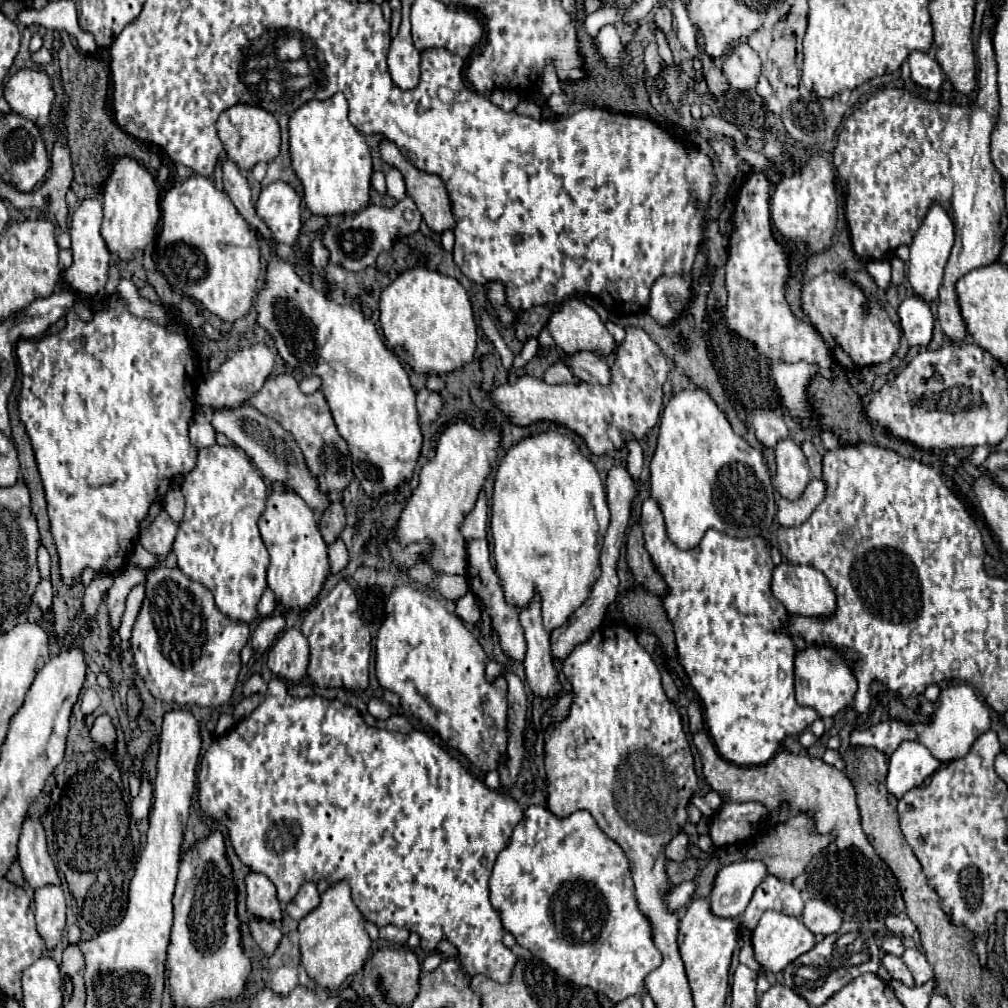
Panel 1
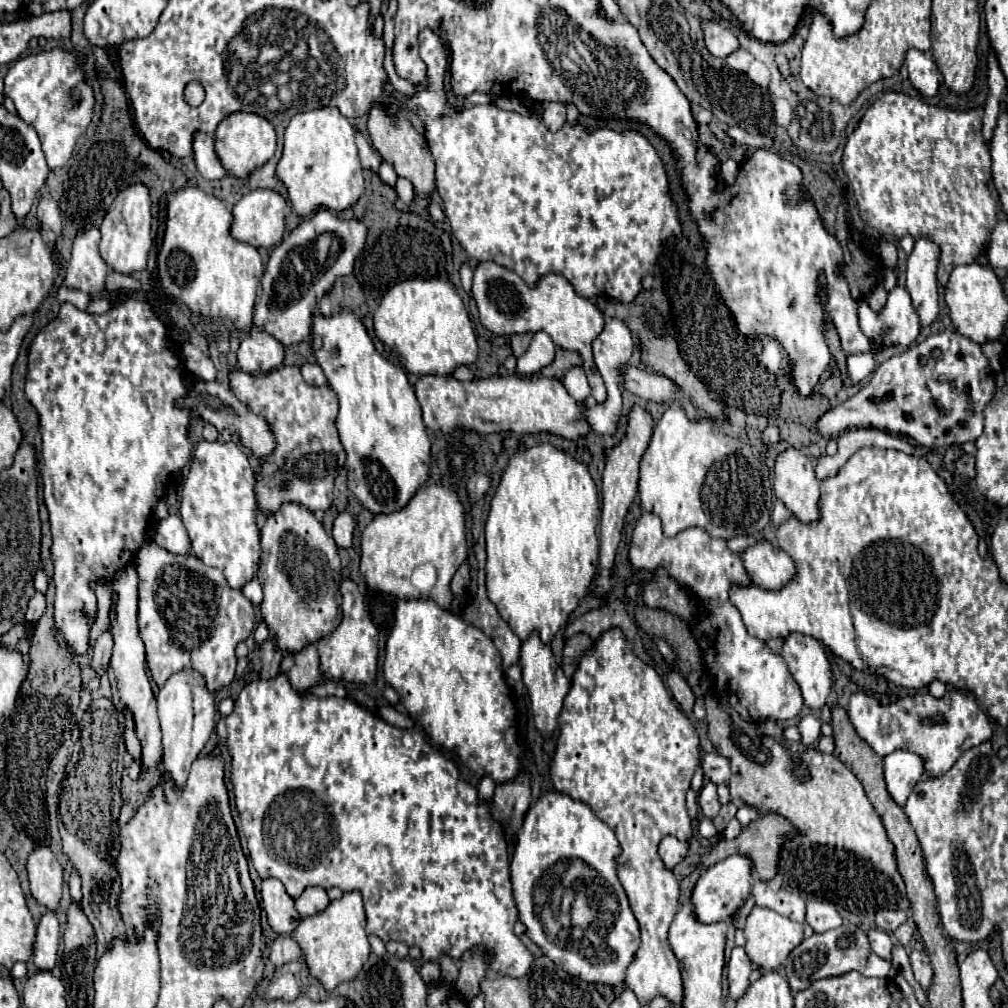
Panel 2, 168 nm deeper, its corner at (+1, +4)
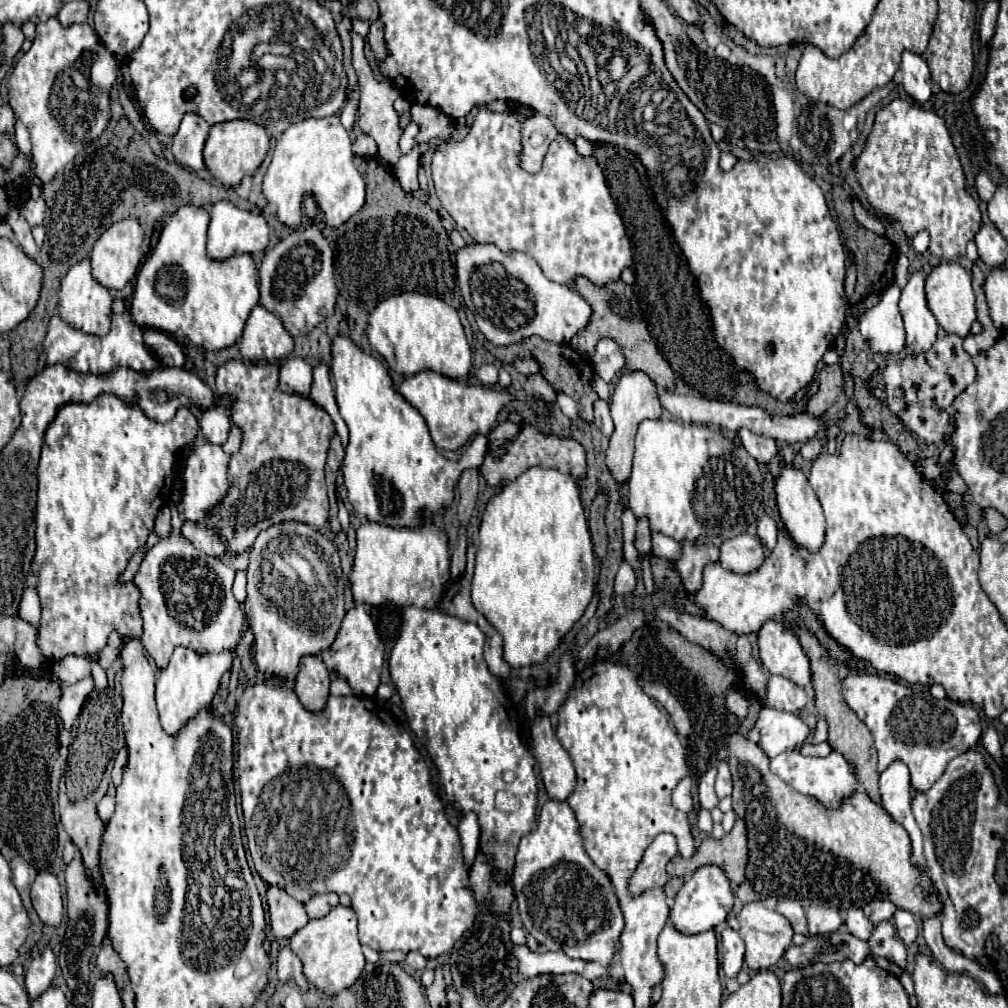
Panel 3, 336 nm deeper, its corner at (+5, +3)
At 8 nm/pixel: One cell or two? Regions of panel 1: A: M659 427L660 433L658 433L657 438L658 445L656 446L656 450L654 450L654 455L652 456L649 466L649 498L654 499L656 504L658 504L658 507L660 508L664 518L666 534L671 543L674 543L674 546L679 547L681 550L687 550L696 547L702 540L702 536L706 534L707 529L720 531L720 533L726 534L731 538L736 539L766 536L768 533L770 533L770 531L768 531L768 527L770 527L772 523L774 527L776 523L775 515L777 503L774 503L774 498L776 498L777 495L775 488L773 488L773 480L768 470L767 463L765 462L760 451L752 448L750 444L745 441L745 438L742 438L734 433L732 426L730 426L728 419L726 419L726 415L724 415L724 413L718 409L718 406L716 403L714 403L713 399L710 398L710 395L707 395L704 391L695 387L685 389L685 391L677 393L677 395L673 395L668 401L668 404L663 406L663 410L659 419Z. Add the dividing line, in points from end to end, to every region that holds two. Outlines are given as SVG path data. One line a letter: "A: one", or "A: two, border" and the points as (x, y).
A: one

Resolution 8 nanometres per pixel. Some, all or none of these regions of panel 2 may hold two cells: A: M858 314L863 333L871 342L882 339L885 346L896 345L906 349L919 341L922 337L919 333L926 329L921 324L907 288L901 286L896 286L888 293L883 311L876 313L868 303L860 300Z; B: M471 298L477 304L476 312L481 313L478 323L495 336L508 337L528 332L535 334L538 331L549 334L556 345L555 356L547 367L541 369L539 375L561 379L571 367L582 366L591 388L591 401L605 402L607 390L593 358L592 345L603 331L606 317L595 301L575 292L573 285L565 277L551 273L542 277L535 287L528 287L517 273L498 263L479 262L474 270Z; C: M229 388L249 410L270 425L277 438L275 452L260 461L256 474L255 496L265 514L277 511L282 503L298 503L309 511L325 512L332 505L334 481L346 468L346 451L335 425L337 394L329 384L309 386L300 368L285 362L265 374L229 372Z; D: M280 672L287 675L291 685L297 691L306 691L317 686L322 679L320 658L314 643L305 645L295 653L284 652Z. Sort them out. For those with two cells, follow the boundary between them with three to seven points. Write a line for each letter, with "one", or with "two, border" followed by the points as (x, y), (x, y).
A: one
B: two, border (556, 348), (561, 347), (574, 350), (580, 356), (582, 365)
C: one
D: one

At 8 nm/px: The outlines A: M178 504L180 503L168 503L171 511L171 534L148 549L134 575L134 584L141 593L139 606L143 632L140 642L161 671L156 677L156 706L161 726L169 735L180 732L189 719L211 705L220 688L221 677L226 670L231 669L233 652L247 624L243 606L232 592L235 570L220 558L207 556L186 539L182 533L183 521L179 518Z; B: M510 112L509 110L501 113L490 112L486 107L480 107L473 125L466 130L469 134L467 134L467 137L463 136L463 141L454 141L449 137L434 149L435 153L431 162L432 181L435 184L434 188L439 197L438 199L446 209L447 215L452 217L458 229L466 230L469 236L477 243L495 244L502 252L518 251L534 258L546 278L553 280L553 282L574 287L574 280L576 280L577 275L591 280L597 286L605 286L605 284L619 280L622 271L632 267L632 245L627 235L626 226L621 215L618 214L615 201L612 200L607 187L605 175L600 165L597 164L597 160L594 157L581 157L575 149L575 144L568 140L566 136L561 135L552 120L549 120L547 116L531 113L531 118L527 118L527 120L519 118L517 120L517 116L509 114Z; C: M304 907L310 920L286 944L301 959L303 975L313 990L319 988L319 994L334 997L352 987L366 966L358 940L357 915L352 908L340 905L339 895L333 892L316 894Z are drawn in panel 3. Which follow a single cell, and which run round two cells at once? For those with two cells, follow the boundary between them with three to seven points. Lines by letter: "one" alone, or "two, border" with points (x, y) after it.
A: two, border (232, 652), (198, 652), (191, 647), (179, 645), (170, 655), (166, 666), (159, 668)
B: two, border (522, 120), (517, 161), (529, 172), (540, 170), (547, 148), (560, 133)
C: two, border (339, 905), (333, 907), (321, 917), (310, 919)

